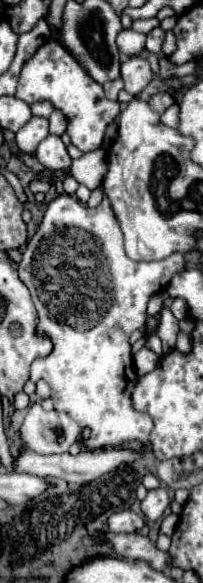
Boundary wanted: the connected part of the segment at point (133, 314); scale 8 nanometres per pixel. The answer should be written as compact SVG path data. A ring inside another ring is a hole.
M61 195L53 199L43 215L43 221L37 233L29 239L27 249L23 251L23 261L19 263L19 277L29 275L29 289L39 311L41 335L53 339L51 355L37 359L31 369L41 369L41 379L51 385L51 399L57 411L65 411L81 427L91 429L91 437L85 443L89 449L99 447L121 447L127 441L139 441L143 447L149 443L149 433L153 421L147 413L139 413L131 407L131 387L137 379L129 335L135 329L145 327L145 309L153 293L161 293L171 277L183 271L185 259L181 253L173 253L161 261L137 263L125 255L123 235L119 223L109 207L109 201L103 199L95 209L79 203L71 195Z

